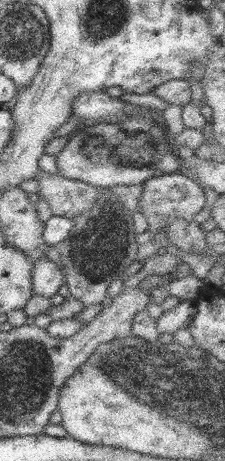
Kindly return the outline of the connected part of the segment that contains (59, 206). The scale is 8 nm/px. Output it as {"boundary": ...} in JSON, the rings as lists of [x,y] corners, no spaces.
{"boundary":[[[39,171],[33,177],[38,183],[38,195],[52,210],[53,215],[73,218],[90,210],[99,191],[96,186],[62,176],[60,173],[48,174]]]}

